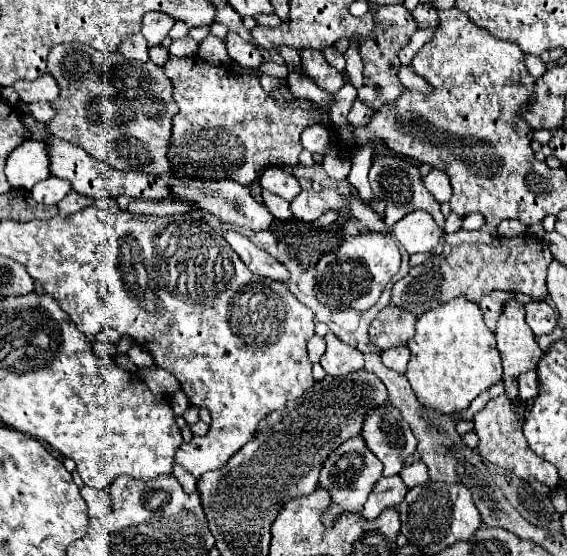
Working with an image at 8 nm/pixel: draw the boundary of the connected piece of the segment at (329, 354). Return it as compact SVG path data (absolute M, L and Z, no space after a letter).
M328 332L324 340L326 340L326 352L320 364L326 370L326 374L342 376L342 374L350 374L364 368L362 352L358 352L356 348L350 348L342 340L338 340L332 332Z

